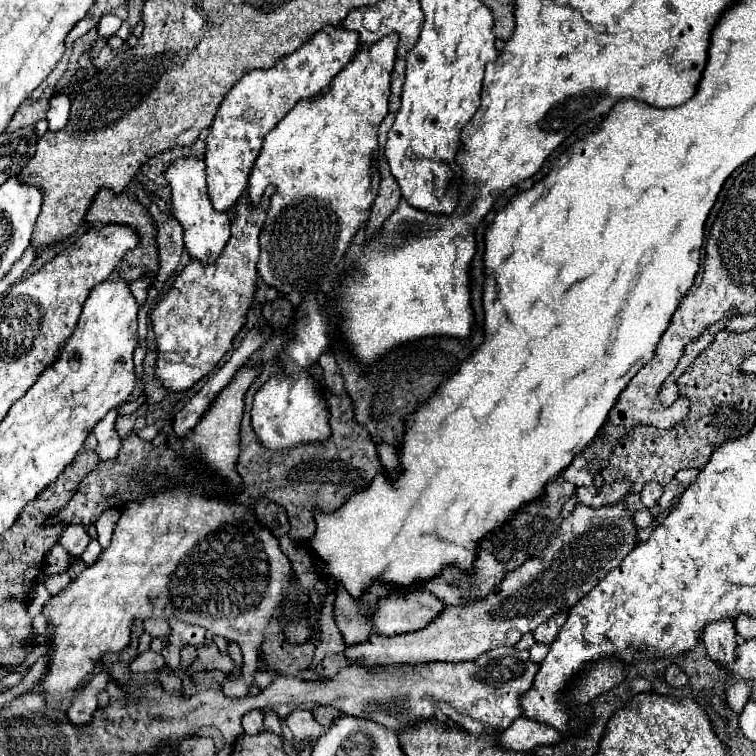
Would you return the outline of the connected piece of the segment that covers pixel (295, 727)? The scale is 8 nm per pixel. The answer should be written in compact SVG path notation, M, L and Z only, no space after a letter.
M294 710L288 718L286 718L286 724L288 728L292 730L294 734L294 740L298 744L302 742L316 742L322 734L324 734L324 726L320 726L316 720L314 720L314 714L308 712L308 710Z

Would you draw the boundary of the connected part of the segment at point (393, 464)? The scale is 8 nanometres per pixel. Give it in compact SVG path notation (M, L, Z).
M376 444L376 448L378 448L378 458L382 460L382 466L384 466L386 470L392 470L392 472L396 472L396 470L400 468L400 464L398 464L398 454L396 454L396 448L390 448L388 444Z

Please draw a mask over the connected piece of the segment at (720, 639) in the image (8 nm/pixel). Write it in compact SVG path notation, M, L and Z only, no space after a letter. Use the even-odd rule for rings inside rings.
M718 620L704 628L702 642L706 646L708 656L720 666L730 666L736 660L736 630L732 620Z

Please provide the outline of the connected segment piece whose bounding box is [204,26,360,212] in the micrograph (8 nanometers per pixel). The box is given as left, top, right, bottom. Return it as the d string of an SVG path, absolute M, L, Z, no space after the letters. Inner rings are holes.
M326 26L316 32L302 48L284 56L268 70L248 72L222 100L210 132L206 136L206 182L212 206L218 212L230 210L248 186L252 164L258 158L264 136L294 108L302 98L320 94L332 78L354 58L360 38L342 26Z

